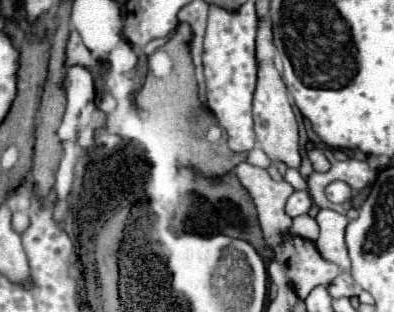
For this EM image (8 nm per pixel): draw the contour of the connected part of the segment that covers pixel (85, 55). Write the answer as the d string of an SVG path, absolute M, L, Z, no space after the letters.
M76 31L70 33L66 57L68 57L68 65L74 65L74 63L80 63L80 65L86 65L86 67L92 65L92 55L90 55L90 51L86 51L86 47L84 47L84 43L82 43L82 39Z

